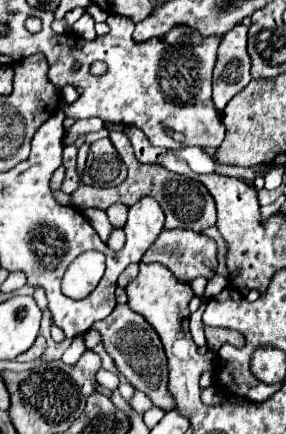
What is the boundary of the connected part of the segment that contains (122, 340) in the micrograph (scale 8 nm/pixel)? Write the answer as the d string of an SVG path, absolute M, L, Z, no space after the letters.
M117 304L115 310L107 318L95 322L93 328L101 332L109 356L115 360L119 372L135 386L135 390L145 392L151 398L151 402L161 410L173 410L175 400L167 390L167 360L163 344L157 332L147 324L147 320L143 320L143 316L133 312L127 304Z

